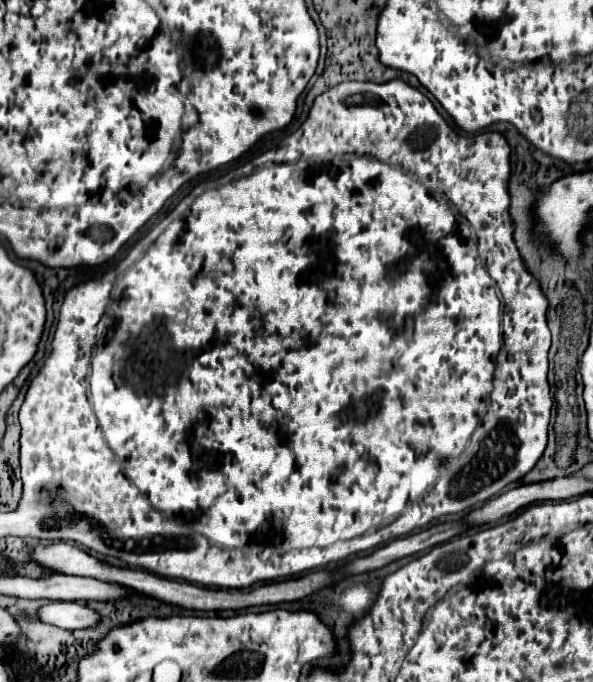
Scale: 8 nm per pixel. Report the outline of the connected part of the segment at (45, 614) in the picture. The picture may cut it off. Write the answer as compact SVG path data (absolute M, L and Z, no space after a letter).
M51 602L41 608L39 616L43 622L65 628L65 630L91 628L101 622L99 612L77 602Z

